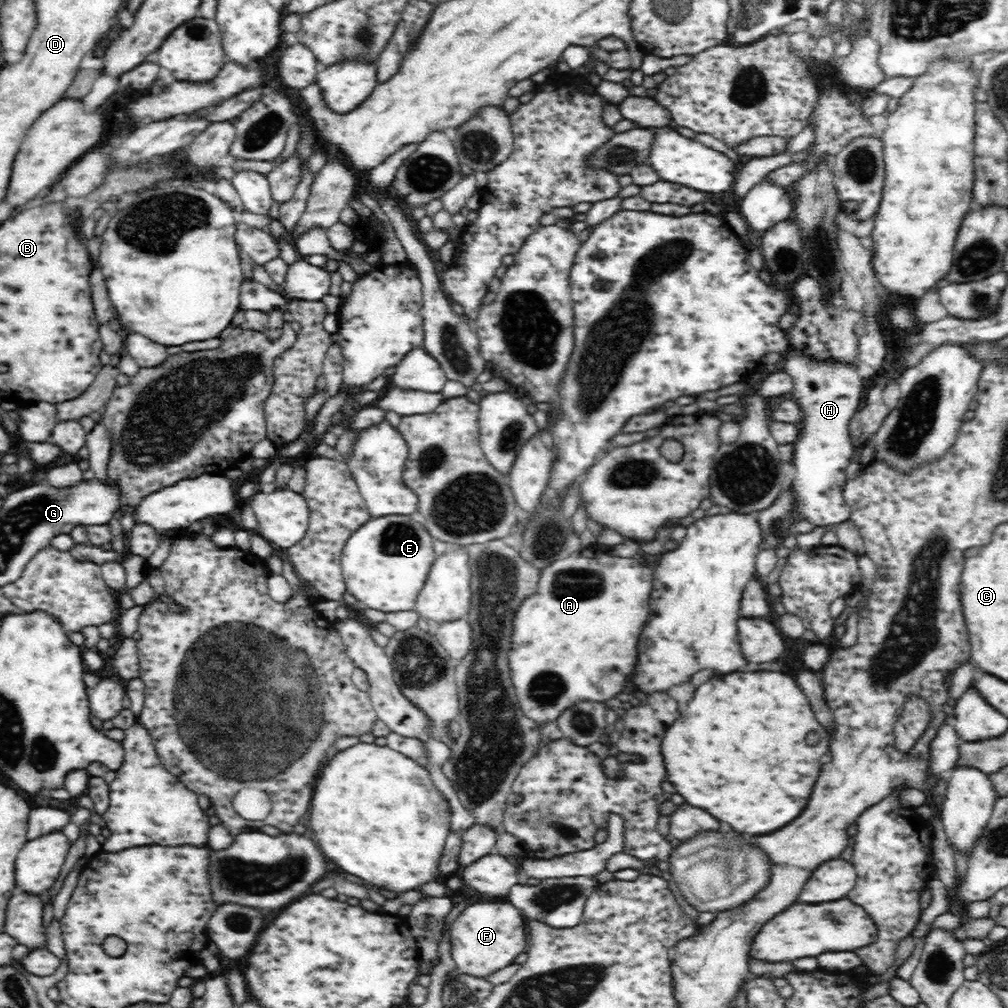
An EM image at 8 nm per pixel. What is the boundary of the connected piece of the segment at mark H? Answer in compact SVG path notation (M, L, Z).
M794 354L788 356L784 370L792 379L794 379L794 390L792 390L792 398L801 406L804 411L801 420L801 435L794 443L793 465L796 469L796 476L791 484L793 495L796 496L798 504L800 504L800 520L808 520L814 526L830 526L845 522L850 518L850 507L846 504L842 490L848 478L844 476L846 466L850 464L852 456L854 456L854 448L852 442L848 438L848 422L852 420L854 412L860 406L862 394L864 394L864 386L862 386L862 378L858 376L854 366L844 366L844 364L816 364L812 362L810 357Z

